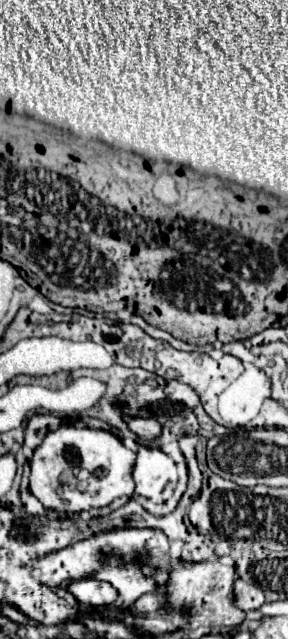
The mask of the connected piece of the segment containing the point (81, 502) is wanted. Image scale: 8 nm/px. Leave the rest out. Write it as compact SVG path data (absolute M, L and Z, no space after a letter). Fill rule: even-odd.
M60 426L56 432L48 432L42 440L42 444L34 450L34 456L30 460L30 492L44 504L44 508L54 508L60 512L84 512L90 508L108 506L112 500L120 496L132 496L134 492L134 480L132 480L132 464L136 454L128 450L118 436L106 432L106 430L92 430L92 428L74 428Z

